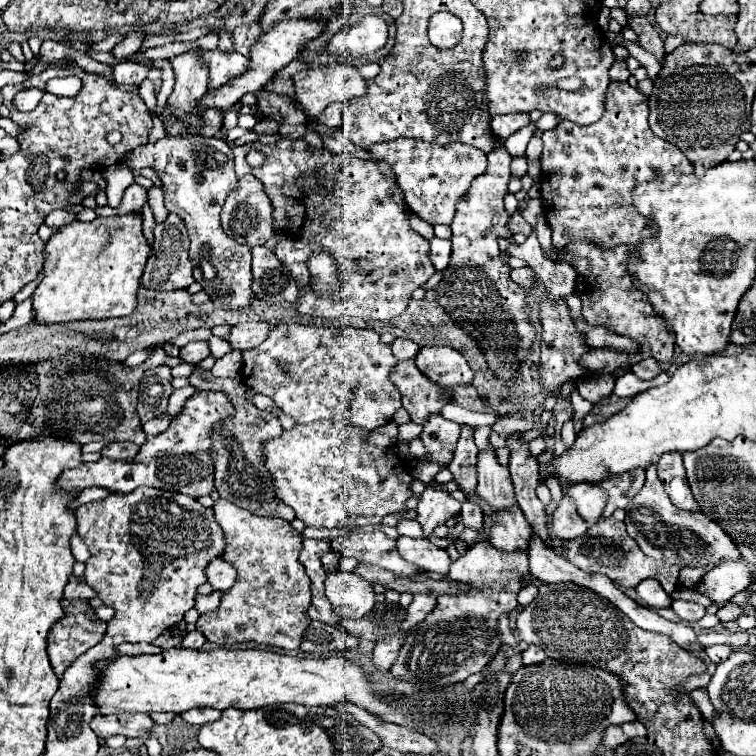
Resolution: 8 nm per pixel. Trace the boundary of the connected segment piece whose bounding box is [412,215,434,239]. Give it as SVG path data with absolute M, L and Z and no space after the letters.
M414 215L414 219L412 219L412 227L422 235L422 237L426 237L426 239L432 239L434 237L434 227L432 225L428 225L428 223L424 223L420 217L416 217Z

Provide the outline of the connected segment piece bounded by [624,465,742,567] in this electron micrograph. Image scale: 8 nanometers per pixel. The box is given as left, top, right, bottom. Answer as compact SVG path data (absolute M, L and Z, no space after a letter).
M650 465L646 469L646 483L642 491L626 505L626 519L628 535L638 543L638 547L658 561L670 561L680 567L704 567L714 565L718 559L722 561L742 561L742 555L738 553L738 547L734 541L722 531L718 523L708 519L704 513L694 511L682 511L668 499L666 491L662 489L662 483L656 473L656 465Z

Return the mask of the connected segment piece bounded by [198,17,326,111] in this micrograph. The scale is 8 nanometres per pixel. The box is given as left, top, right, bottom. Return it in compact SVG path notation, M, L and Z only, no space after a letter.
M284 19L274 23L268 31L264 31L258 41L250 47L250 69L246 73L242 73L242 77L234 77L232 83L206 93L198 103L202 107L216 107L216 109L230 109L236 101L242 99L242 95L246 93L256 93L260 91L282 67L286 67L290 61L298 59L298 55L302 53L302 49L306 47L308 41L316 39L322 31L324 31L324 19Z

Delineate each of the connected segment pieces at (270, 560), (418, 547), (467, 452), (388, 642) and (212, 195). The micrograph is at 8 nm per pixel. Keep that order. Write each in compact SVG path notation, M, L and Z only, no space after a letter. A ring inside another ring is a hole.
M216 499L212 505L214 517L218 525L224 531L224 559L230 561L238 569L238 579L232 589L228 589L222 595L220 607L212 613L200 615L196 621L196 629L206 637L206 641L214 645L232 645L232 643L258 643L278 649L298 649L302 641L302 633L308 627L310 619L306 617L306 611L310 607L310 577L306 575L302 563L298 561L298 555L302 551L302 535L292 529L288 521L276 519L276 517L260 517L246 509L236 507L234 503L226 499Z
M398 537L396 545L398 545L398 553L402 553L402 557L406 557L406 561L410 561L426 571L436 571L436 573L446 575L450 569L448 553L438 549L424 537L420 537L420 539Z
M462 425L462 435L456 445L456 453L452 463L448 465L448 471L452 473L452 481L458 485L458 489L468 497L476 491L476 461L478 461L478 449L474 445L474 427Z
M402 633L382 639L380 643L376 643L376 649L372 653L372 665L380 671L390 671L394 661L398 659L400 647L402 647Z
M194 133L186 137L164 137L150 145L140 145L138 149L126 153L124 163L130 169L154 167L164 183L164 205L170 213L178 213L182 217L188 235L190 235L190 261L192 275L202 285L202 289L210 295L214 305L220 309L246 309L250 305L252 295L252 273L250 263L252 255L246 245L238 245L230 239L220 225L222 205L238 183L234 173L234 155L230 145L224 139L216 139L216 161L214 147L208 145L206 137L198 137ZM200 153L206 155L200 161Z

